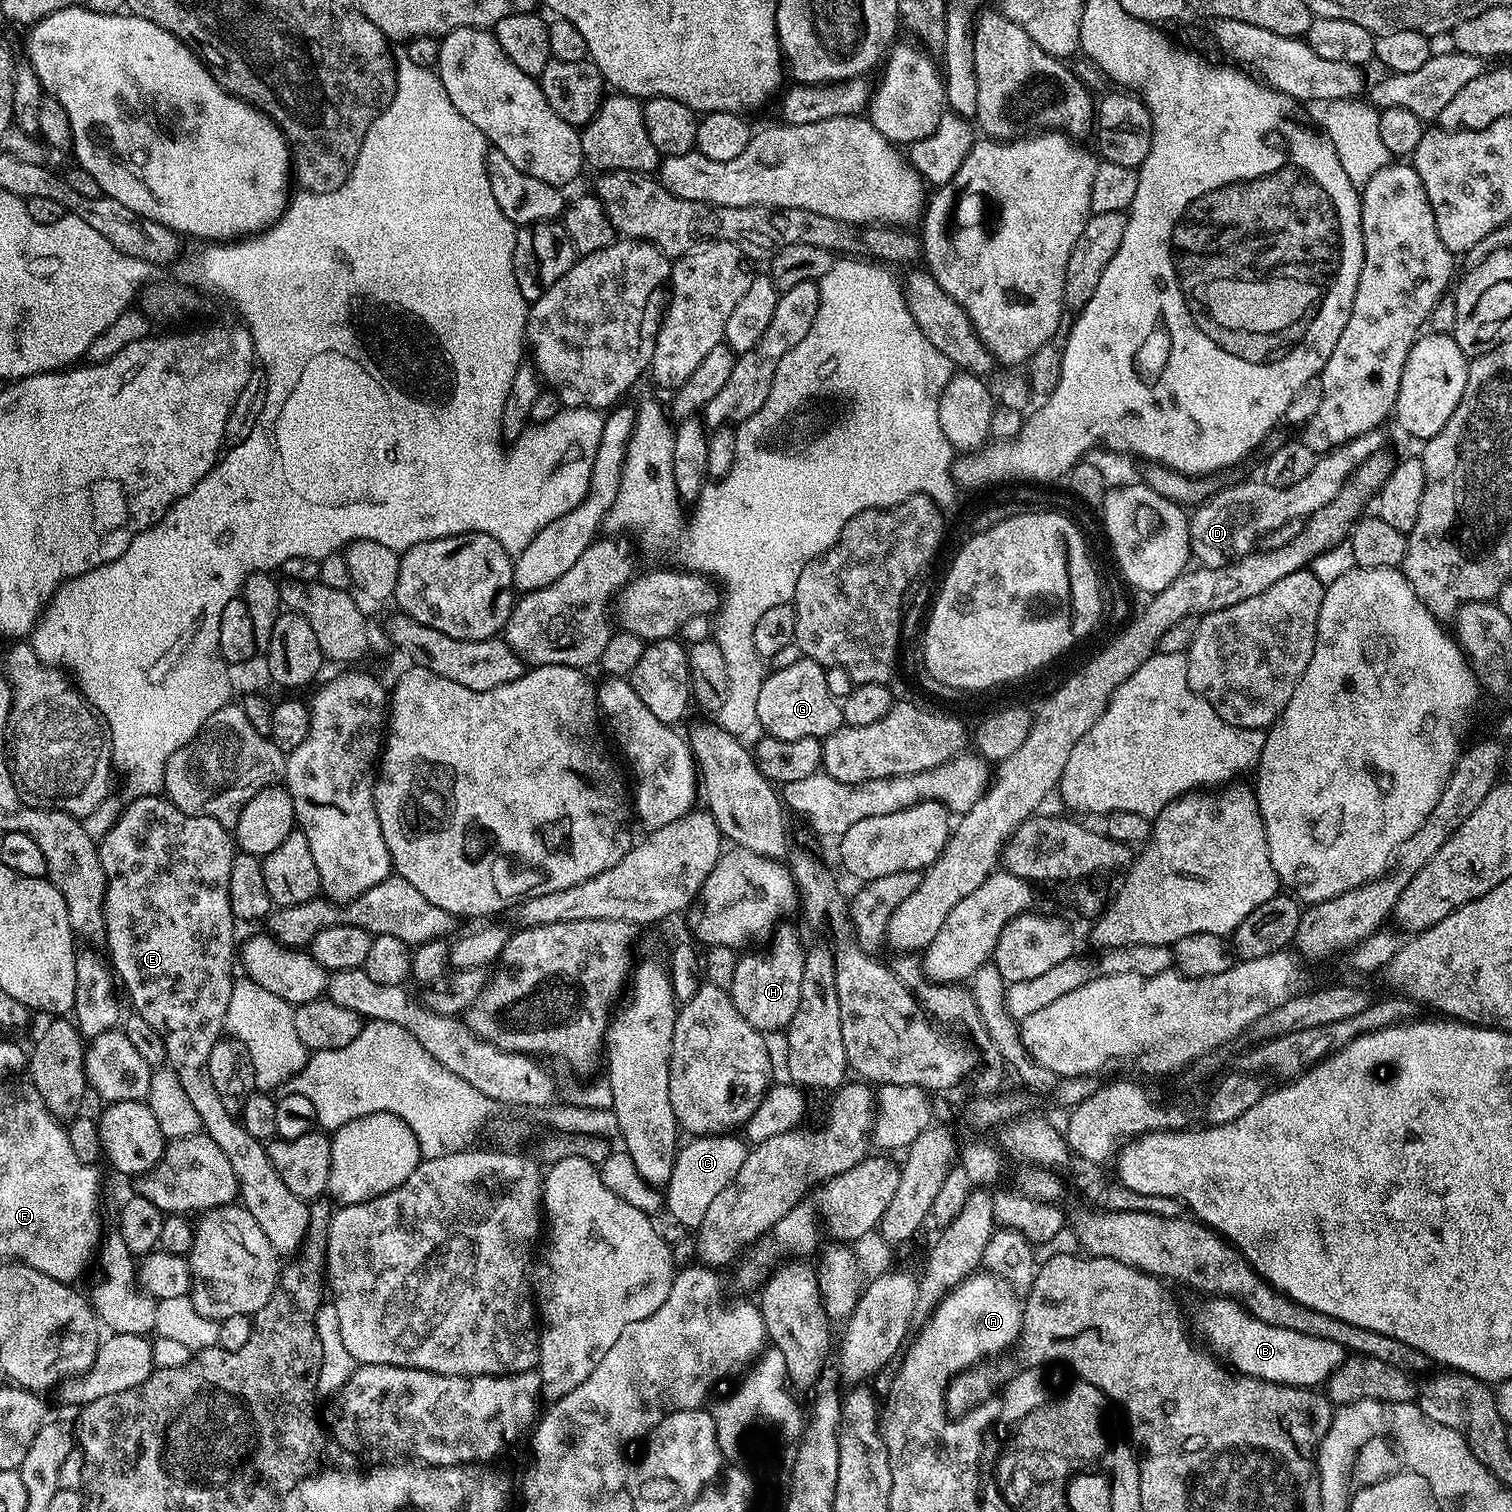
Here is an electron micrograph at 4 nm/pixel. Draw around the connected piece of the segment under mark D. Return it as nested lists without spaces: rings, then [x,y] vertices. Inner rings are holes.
[[[1375,430],[1355,436],[1347,444],[1317,455],[1314,470],[1310,470],[1310,474],[1306,474],[1302,482],[1294,482],[1294,486],[1275,488],[1253,482],[1232,484],[1229,488],[1221,487],[1213,492],[1191,513],[1188,521],[1191,555],[1195,563],[1206,568],[1222,568],[1225,564],[1231,564],[1241,556],[1248,555],[1259,545],[1256,543],[1263,536],[1267,537],[1283,524],[1292,524],[1296,519],[1299,521],[1301,518],[1312,516],[1336,497],[1338,490],[1342,490],[1348,477],[1358,466],[1362,466],[1362,462],[1371,460],[1385,447],[1382,433],[1383,431]]]

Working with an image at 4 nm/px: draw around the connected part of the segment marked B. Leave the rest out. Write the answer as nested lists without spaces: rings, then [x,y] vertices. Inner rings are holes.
[[[1212,1298],[1207,1302],[1208,1308],[1200,1312],[1200,1332],[1208,1339],[1207,1347],[1241,1376],[1312,1390],[1323,1385],[1346,1358],[1344,1348],[1336,1342],[1310,1338],[1310,1334],[1298,1334],[1298,1330],[1282,1330],[1282,1326],[1266,1326],[1235,1301]]]

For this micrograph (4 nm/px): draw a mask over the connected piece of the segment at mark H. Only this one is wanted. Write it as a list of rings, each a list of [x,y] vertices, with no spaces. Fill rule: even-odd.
[[[788,922],[781,923],[771,938],[770,948],[760,950],[757,954],[741,955],[737,959],[734,982],[728,989],[742,1018],[763,1034],[783,1031],[796,1014],[806,956],[805,945],[802,946],[795,928],[788,925]]]

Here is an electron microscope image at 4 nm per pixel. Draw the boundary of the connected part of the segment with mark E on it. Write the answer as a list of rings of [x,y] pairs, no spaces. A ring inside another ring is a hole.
[[[160,794],[137,796],[131,802],[133,804],[125,812],[117,815],[111,830],[98,844],[108,883],[103,906],[107,959],[123,991],[124,988],[128,991],[136,1007],[133,1008],[135,1015],[146,1018],[146,1022],[162,1034],[162,1042],[166,1042],[167,1067],[178,1074],[178,1082],[182,1082],[182,1091],[190,1098],[190,1106],[198,1110],[203,1135],[218,1142],[222,1154],[230,1158],[230,1166],[234,1166],[236,1180],[240,1183],[239,1203],[254,1214],[254,1222],[262,1226],[262,1234],[266,1234],[276,1253],[284,1258],[291,1257],[301,1251],[308,1234],[309,1201],[298,1198],[298,1194],[290,1194],[286,1182],[282,1182],[278,1170],[270,1162],[267,1147],[250,1138],[234,1113],[226,1110],[224,1099],[214,1086],[214,1078],[210,1078],[208,1065],[210,1050],[214,1050],[225,1031],[226,1006],[230,1006],[234,983],[232,956],[234,960],[238,948],[238,921],[230,910],[230,866],[237,853],[233,833],[214,818],[191,816],[178,810],[178,806]]]

